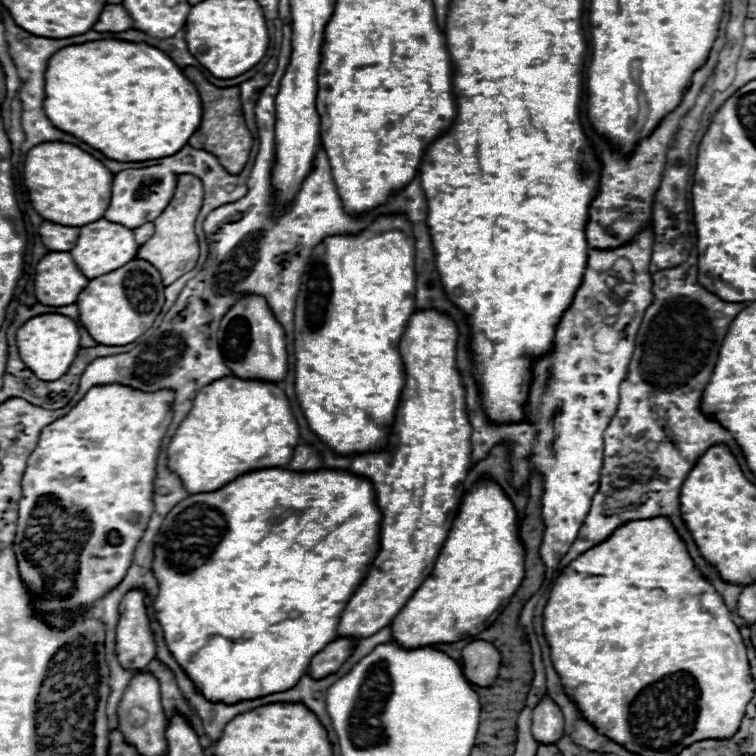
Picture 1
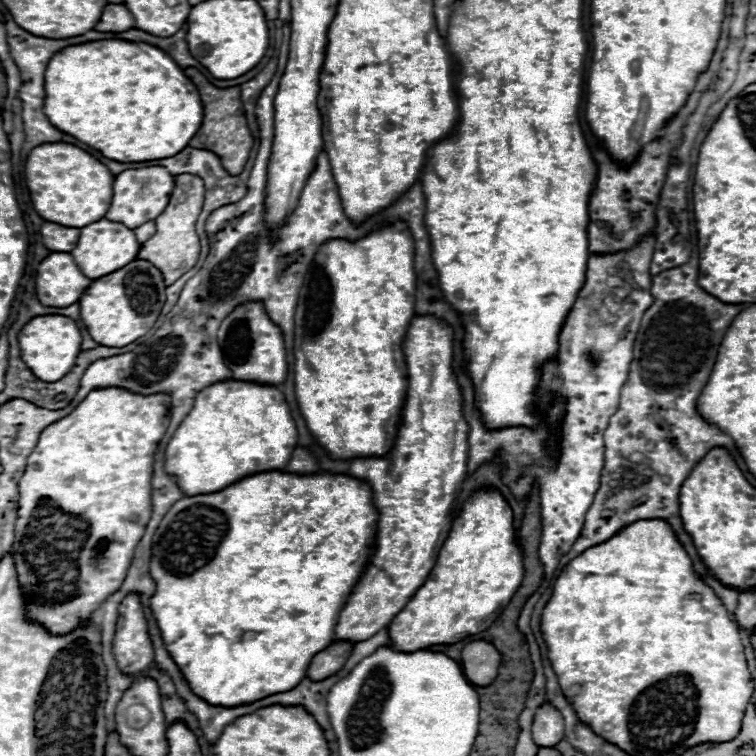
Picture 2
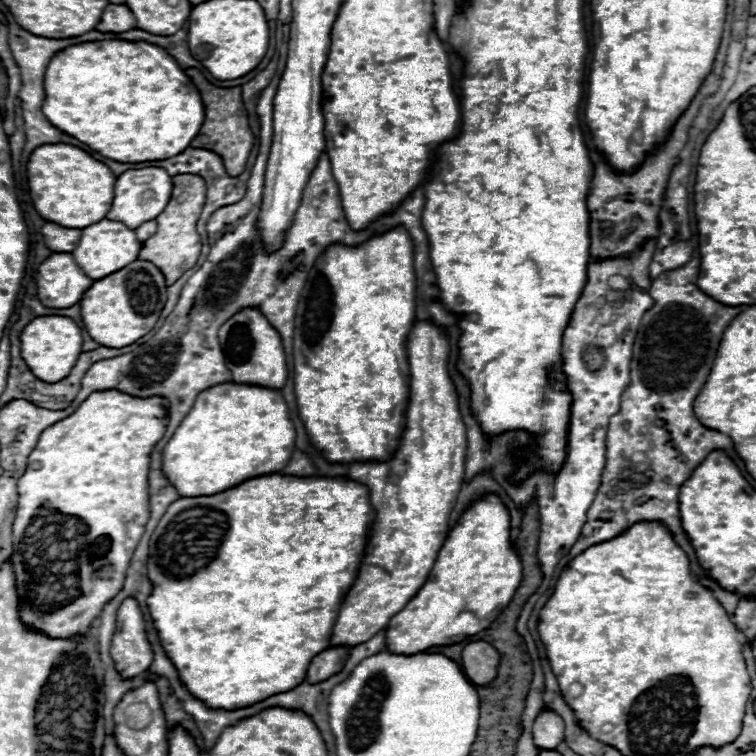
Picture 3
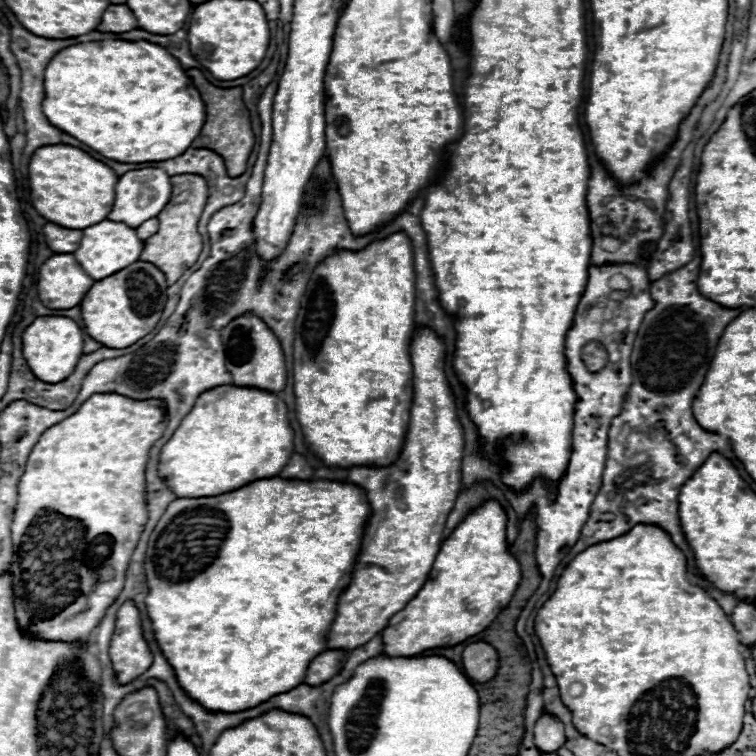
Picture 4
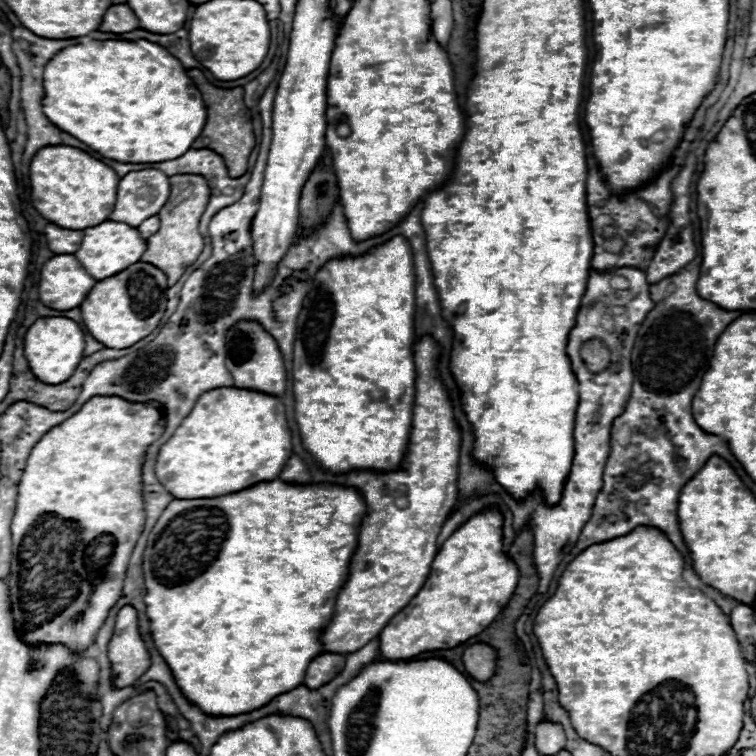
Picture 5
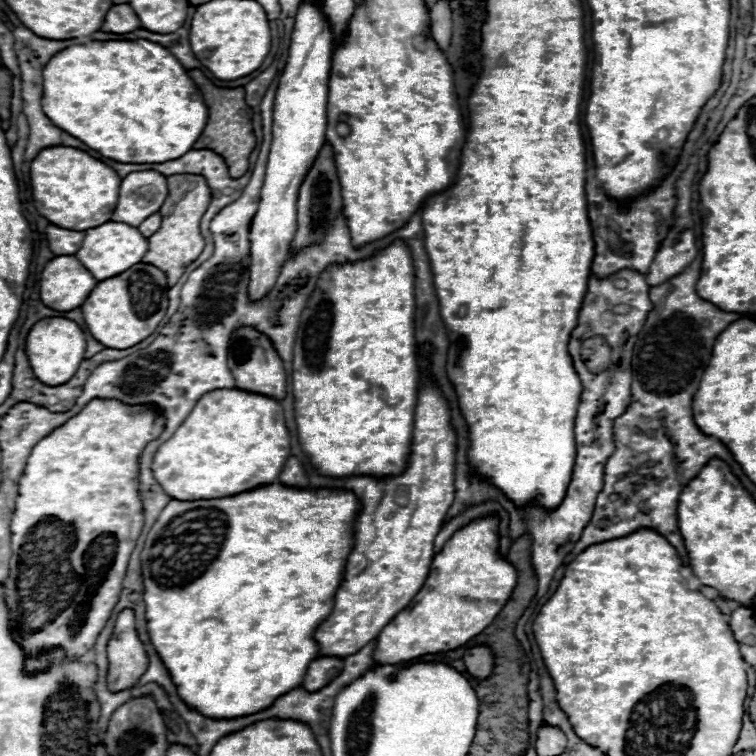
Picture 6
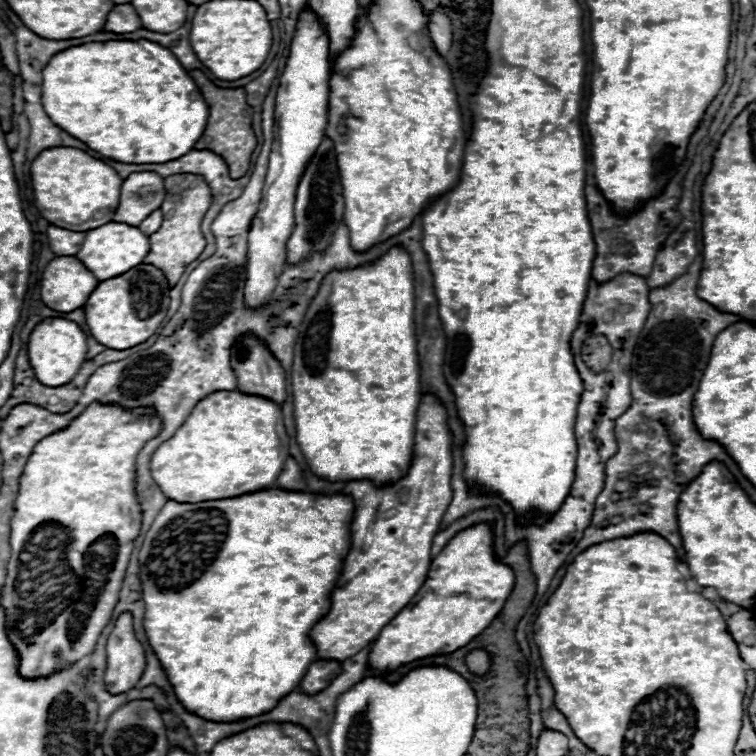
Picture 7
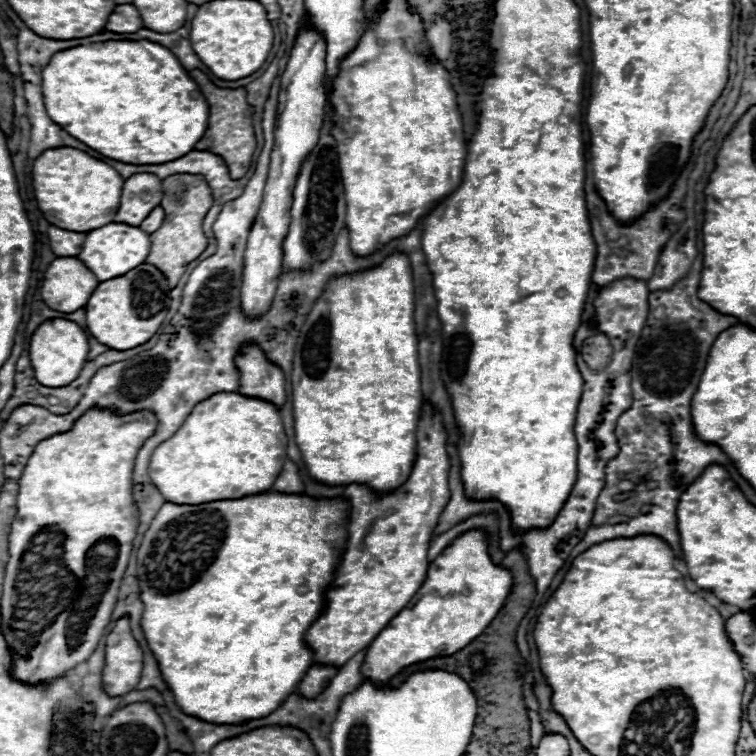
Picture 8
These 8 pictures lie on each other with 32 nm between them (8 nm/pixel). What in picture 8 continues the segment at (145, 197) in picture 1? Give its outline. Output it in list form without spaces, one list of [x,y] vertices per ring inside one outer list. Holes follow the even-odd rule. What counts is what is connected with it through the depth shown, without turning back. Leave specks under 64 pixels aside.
[[[134,174],[124,182],[116,222],[138,226],[162,202],[162,182],[154,174]]]

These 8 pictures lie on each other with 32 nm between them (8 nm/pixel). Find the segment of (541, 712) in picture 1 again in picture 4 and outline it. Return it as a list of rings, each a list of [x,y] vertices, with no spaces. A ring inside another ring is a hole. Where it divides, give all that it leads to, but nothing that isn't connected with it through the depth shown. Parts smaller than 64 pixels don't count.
[[[542,714],[534,726],[534,744],[540,748],[540,752],[558,752],[558,748],[566,744],[562,722]]]

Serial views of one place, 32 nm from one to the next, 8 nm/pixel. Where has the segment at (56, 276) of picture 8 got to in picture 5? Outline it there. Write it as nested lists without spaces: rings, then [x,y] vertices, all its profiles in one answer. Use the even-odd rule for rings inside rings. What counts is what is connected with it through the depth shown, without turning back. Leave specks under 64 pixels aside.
[[[52,256],[40,272],[40,300],[52,310],[72,310],[82,304],[96,280],[84,272],[74,256]],[[52,262],[70,262],[70,266],[52,266]]]

